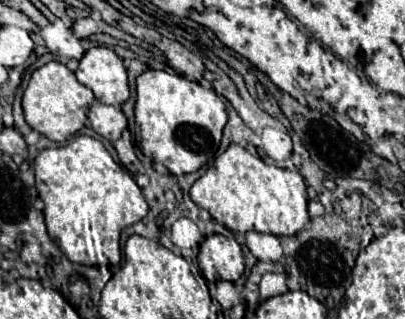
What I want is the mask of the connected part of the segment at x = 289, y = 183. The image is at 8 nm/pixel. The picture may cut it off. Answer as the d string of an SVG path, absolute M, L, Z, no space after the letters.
M231 144L207 172L195 180L189 190L191 200L205 208L219 224L235 232L263 232L275 236L293 236L307 222L307 186L299 172L283 170L277 166L265 164L259 156L249 154L243 146Z

